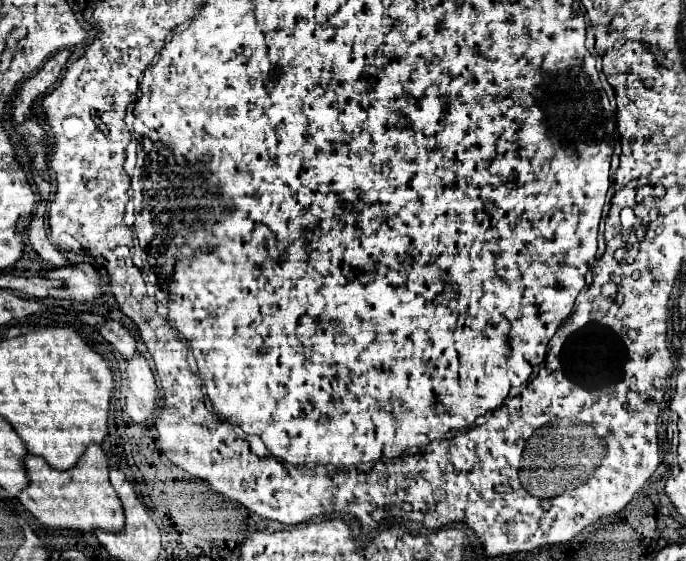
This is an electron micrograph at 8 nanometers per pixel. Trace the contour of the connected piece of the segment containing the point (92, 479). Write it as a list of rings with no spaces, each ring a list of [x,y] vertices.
[[[91,444],[77,464],[65,472],[51,468],[41,456],[33,454],[25,456],[23,466],[27,470],[29,486],[21,490],[17,498],[45,526],[73,528],[83,532],[93,532],[95,528],[117,532],[123,528],[123,506],[109,482],[109,464],[99,444]]]

